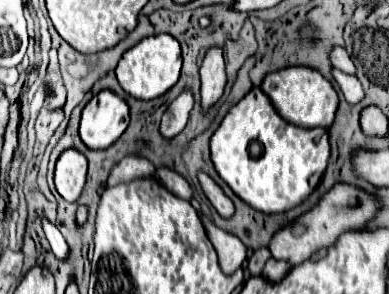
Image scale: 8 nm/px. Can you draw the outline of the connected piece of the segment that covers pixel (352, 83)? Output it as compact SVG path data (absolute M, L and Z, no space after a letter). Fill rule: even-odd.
M334 70L334 78L336 78L340 90L344 92L344 98L346 98L348 104L358 104L358 102L364 100L366 94L364 94L364 88L362 88L358 78L346 76L344 72L338 72L338 70Z

